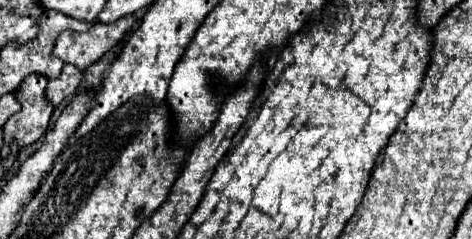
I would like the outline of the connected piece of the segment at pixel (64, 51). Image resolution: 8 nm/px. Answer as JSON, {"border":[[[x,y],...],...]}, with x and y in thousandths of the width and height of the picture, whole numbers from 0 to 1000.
{"border":[[[263,67],[237,100],[203,92],[203,109],[182,134],[131,134],[119,159],[110,226],[140,268],[157,268],[169,293],[182,293],[242,184],[250,184],[280,100],[284,67]]]}

